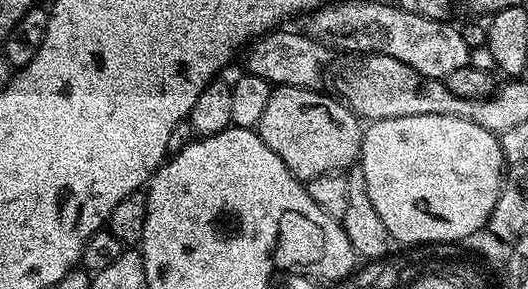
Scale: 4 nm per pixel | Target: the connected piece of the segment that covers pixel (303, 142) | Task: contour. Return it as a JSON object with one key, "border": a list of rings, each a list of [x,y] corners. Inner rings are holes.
{"border":[[[275,85],[256,126],[260,140],[272,147],[284,167],[303,183],[326,173],[349,170],[362,155],[363,122],[337,96],[329,96],[299,85]]]}

